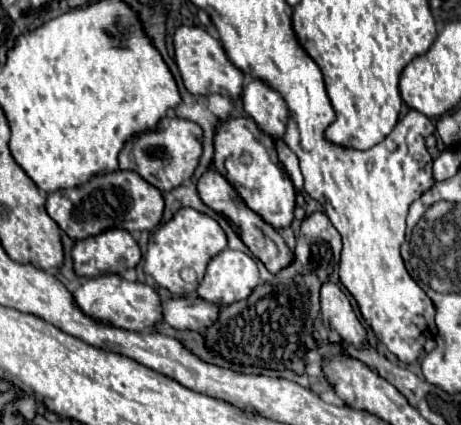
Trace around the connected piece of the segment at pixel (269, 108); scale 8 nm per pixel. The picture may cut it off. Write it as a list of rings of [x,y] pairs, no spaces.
[[[253,79],[243,91],[243,105],[247,115],[273,139],[285,133],[287,103],[285,99],[261,79]]]

